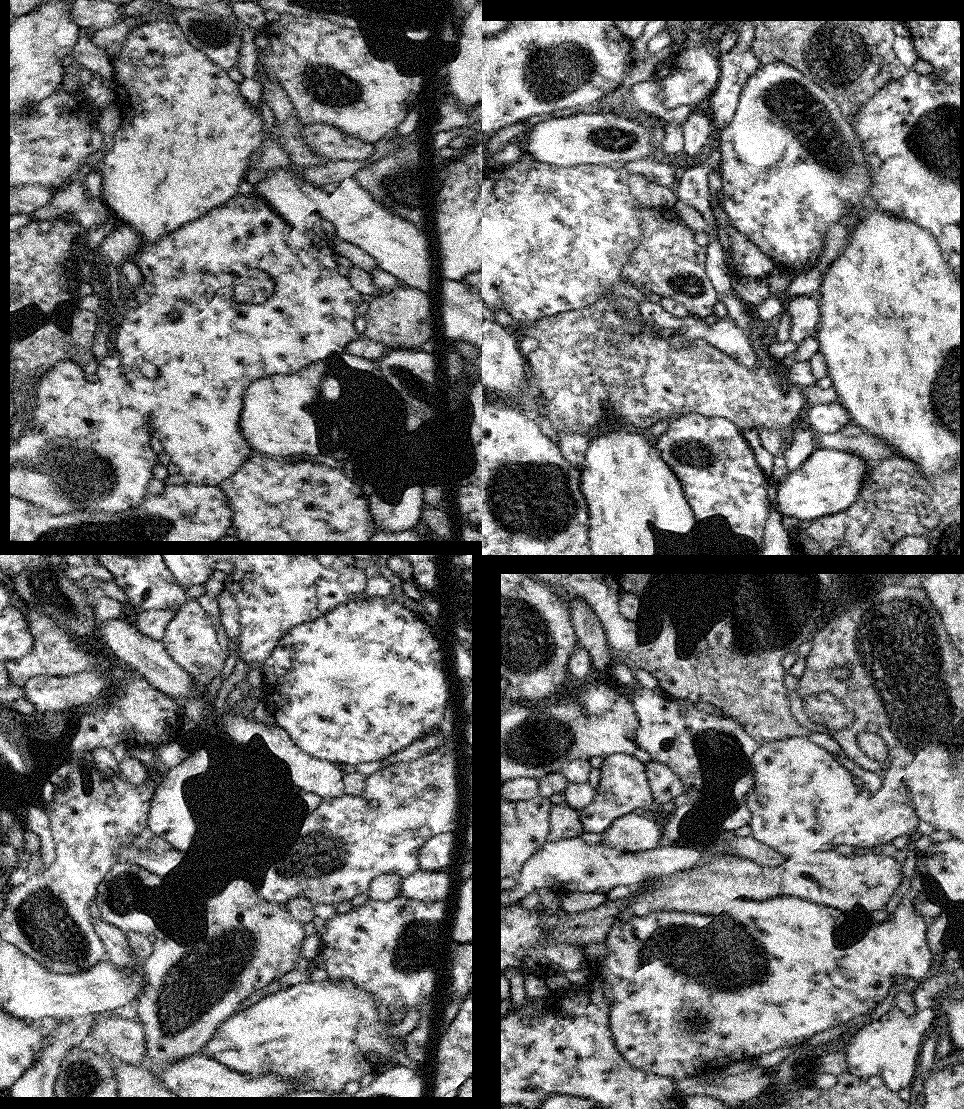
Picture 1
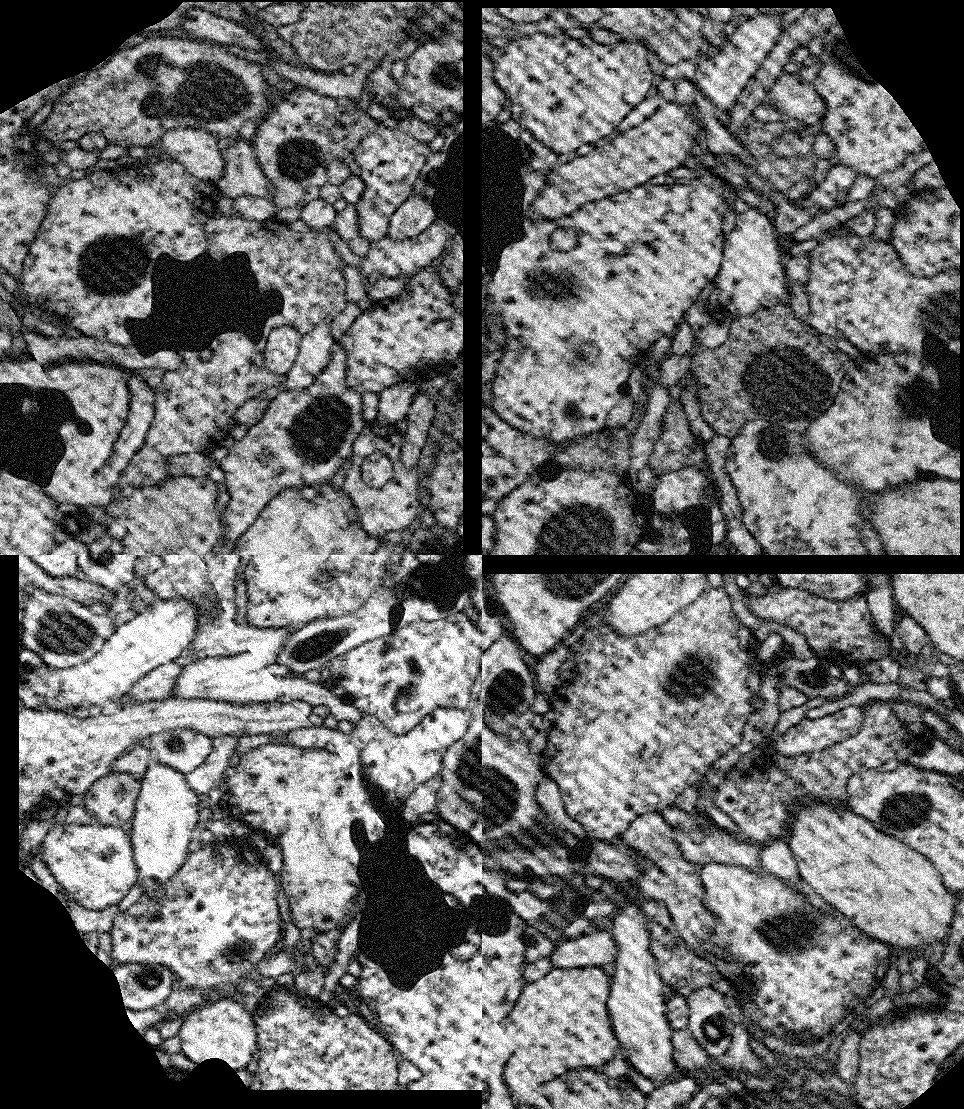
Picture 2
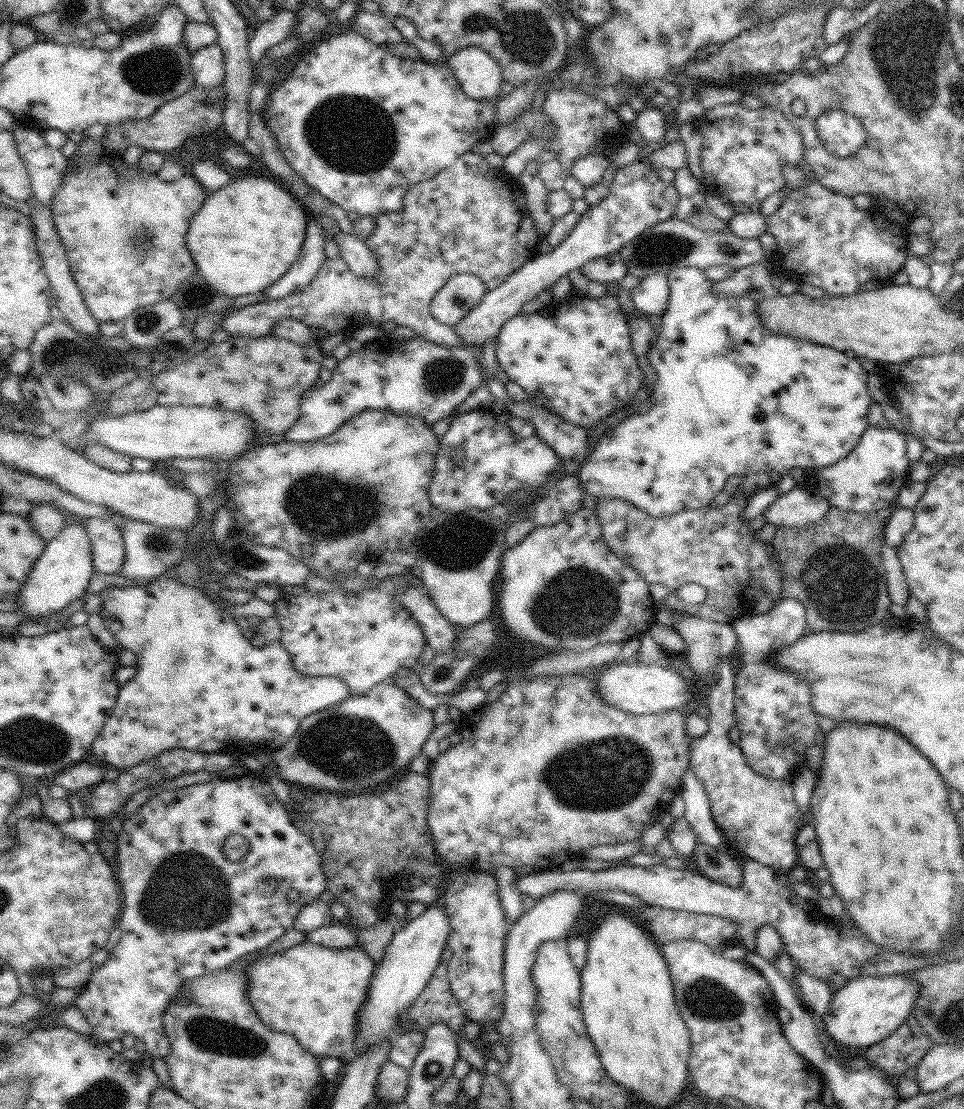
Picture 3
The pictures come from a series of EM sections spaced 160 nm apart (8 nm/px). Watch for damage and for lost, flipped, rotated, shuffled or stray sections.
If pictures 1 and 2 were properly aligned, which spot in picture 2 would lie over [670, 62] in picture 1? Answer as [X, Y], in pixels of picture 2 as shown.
[657, 485]

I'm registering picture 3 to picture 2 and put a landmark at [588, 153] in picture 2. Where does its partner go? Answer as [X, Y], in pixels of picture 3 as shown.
[800, 291]

